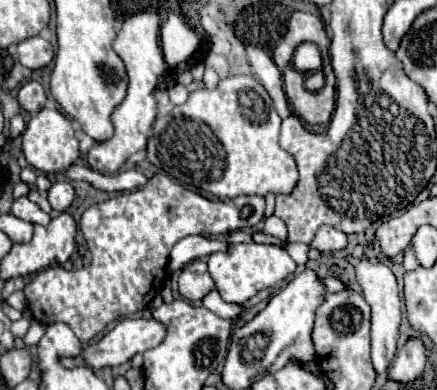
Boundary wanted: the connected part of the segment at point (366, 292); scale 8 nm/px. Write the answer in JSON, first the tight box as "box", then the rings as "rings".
{"box":[356,258,402,372],"rings":[[[362,258],[356,264],[356,282],[362,288],[364,300],[372,308],[372,362],[374,362],[374,368],[376,368],[376,372],[386,372],[392,356],[396,354],[398,326],[400,326],[400,314],[402,314],[398,284],[396,284],[392,270],[386,264],[370,262],[368,258]]]}

